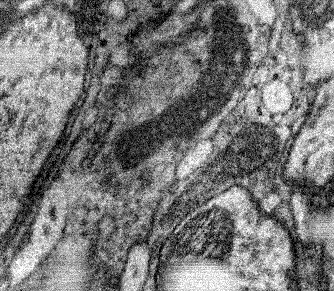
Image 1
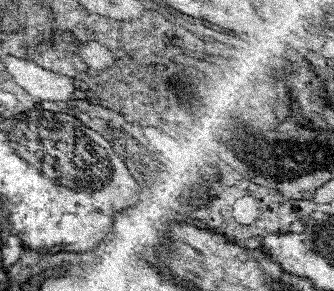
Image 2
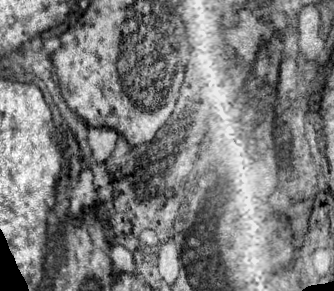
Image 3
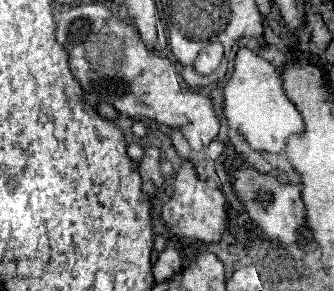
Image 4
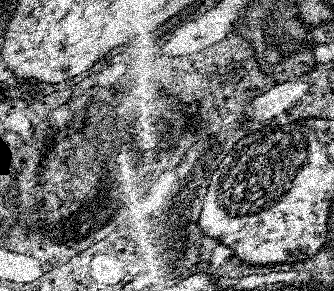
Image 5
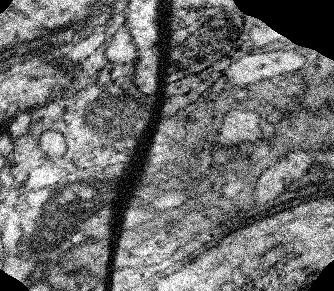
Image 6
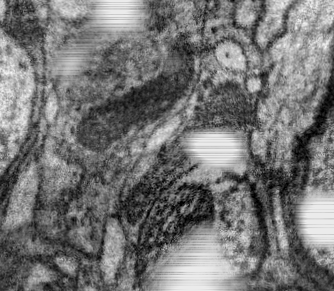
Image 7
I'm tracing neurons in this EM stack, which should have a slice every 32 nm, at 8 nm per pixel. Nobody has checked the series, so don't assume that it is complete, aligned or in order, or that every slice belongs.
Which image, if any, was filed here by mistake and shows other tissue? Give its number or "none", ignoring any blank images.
4

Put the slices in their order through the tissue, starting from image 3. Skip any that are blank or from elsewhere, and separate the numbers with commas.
3, 6, 2, 1, 5, 7

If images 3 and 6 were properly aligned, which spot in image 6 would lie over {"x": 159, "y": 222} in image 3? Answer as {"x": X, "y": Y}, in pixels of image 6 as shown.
{"x": 82, "y": 149}

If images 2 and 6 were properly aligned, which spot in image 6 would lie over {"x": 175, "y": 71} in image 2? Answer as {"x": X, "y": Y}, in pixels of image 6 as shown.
{"x": 180, "y": 187}

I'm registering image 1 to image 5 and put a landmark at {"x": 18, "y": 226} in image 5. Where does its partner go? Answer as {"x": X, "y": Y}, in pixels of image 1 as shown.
{"x": 218, "y": 9}

